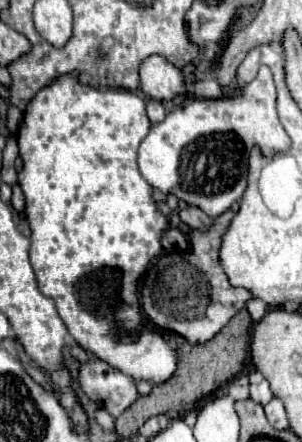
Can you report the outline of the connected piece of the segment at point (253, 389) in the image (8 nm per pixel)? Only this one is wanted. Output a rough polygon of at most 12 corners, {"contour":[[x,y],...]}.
{"contour":[[269,383],[249,385],[249,395],[261,405],[273,399]]}

